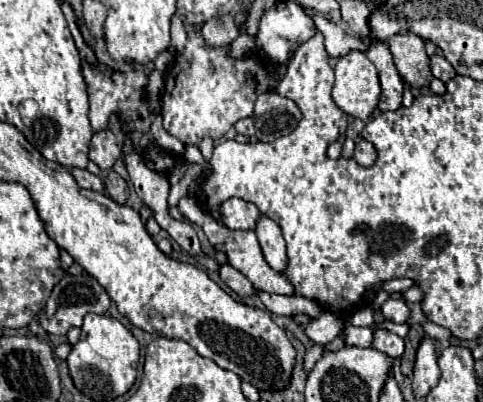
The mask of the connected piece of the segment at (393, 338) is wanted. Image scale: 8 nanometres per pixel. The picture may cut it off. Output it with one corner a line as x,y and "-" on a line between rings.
374,329
372,347
396,359
404,353
404,339
400,339
396,333
390,333
386,329

